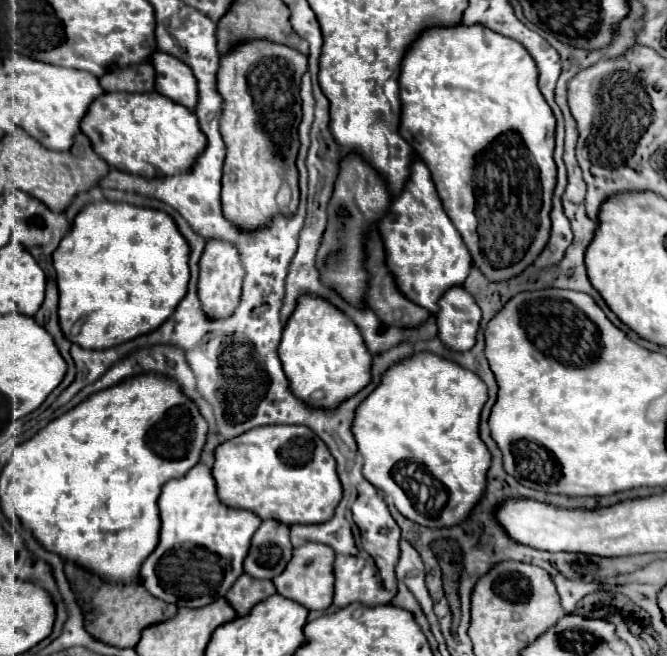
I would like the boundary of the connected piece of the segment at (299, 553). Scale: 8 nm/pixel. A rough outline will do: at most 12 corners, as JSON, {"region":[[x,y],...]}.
{"region":[[322,543],[294,549],[278,595],[308,611],[328,609],[334,551]]}

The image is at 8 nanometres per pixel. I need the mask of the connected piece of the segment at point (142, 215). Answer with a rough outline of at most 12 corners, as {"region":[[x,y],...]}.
{"region":[[84,207],[52,255],[64,337],[110,349],[186,295],[162,211]]}

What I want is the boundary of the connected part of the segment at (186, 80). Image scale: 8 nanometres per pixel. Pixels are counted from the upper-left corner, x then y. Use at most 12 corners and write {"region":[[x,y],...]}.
{"region":[[162,51],[152,55],[156,91],[194,111],[192,69]]}

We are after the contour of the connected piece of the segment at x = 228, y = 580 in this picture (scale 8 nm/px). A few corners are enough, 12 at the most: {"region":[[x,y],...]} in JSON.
{"region":[[210,467],[162,487],[140,571],[200,609],[242,575],[254,513],[220,505]]}

